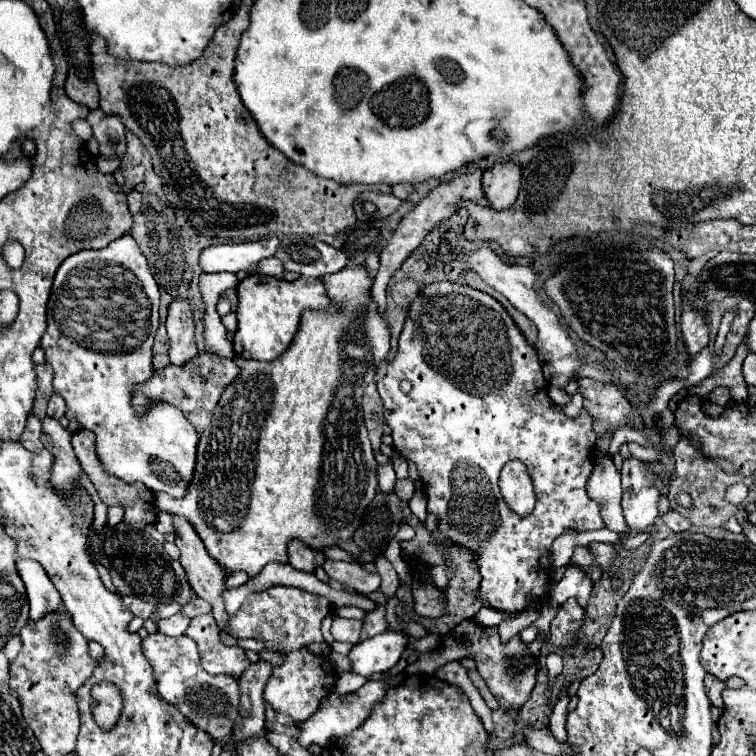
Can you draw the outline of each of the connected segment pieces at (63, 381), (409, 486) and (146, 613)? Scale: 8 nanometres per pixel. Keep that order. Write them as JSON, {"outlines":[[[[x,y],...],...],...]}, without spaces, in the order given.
{"outlines":[[[[124,235],[116,241],[112,241],[108,247],[104,249],[90,249],[90,251],[78,251],[74,253],[72,257],[68,257],[56,271],[56,277],[54,277],[54,287],[52,287],[52,295],[50,295],[50,301],[48,301],[48,329],[46,333],[42,335],[42,341],[40,341],[40,347],[44,349],[46,353],[46,361],[54,367],[54,393],[62,395],[66,399],[66,417],[68,419],[76,419],[84,429],[90,429],[94,431],[96,435],[96,447],[98,447],[98,457],[104,465],[104,469],[116,477],[120,477],[122,481],[126,483],[134,483],[134,481],[142,481],[150,491],[158,493],[158,491],[164,491],[168,495],[172,495],[174,499],[180,499],[184,497],[184,491],[188,491],[188,483],[192,483],[192,471],[194,471],[194,465],[196,465],[196,447],[198,447],[198,441],[200,441],[200,435],[198,431],[194,431],[192,423],[188,423],[188,419],[184,417],[184,413],[168,403],[154,403],[146,415],[146,419],[142,419],[134,407],[132,407],[132,391],[134,391],[134,385],[136,383],[142,383],[142,381],[148,381],[152,377],[152,343],[154,343],[154,335],[156,335],[156,329],[158,329],[158,323],[160,323],[160,315],[158,315],[158,303],[160,303],[160,293],[158,293],[158,285],[148,269],[148,261],[146,257],[142,255],[140,247],[136,245],[136,241],[132,239],[132,235]]],[[[410,477],[406,479],[398,479],[394,485],[394,493],[402,499],[402,501],[410,501],[414,495],[414,481]]],[[[124,597],[124,603],[128,605],[128,609],[136,617],[142,617],[142,619],[148,619],[156,611],[156,605],[154,603],[146,603],[146,601],[138,599],[138,597]]]]}

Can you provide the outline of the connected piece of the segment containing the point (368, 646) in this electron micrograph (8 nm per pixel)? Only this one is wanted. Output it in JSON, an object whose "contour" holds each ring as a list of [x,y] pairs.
{"contour":[[[386,629],[384,633],[370,637],[366,641],[360,641],[348,655],[352,659],[354,673],[372,677],[392,669],[400,661],[408,643],[410,637],[404,631],[392,629]]]}

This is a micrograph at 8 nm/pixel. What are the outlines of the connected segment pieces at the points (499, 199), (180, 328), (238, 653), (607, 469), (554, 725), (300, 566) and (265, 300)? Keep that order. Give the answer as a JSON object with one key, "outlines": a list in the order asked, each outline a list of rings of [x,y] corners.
{"outlines":[[[[496,163],[482,177],[484,193],[492,207],[506,209],[510,207],[520,191],[522,167],[518,163]]],[[[174,299],[168,311],[168,337],[170,337],[170,363],[184,365],[198,355],[194,343],[194,317],[190,305],[182,299]]],[[[198,615],[190,621],[186,633],[186,637],[194,639],[198,649],[200,649],[200,659],[202,659],[202,667],[212,673],[212,675],[232,675],[234,679],[240,679],[240,675],[250,667],[250,659],[246,657],[244,649],[240,647],[226,647],[220,637],[218,637],[218,627],[212,615]]],[[[596,457],[592,475],[588,477],[586,491],[590,499],[600,503],[600,515],[604,519],[604,525],[614,533],[628,533],[628,527],[624,523],[620,499],[622,499],[622,487],[620,487],[620,471],[614,467],[610,457]]],[[[564,691],[560,693],[560,699],[554,703],[552,707],[552,719],[550,719],[550,731],[556,737],[556,743],[566,743],[566,705],[568,705],[568,695],[564,695]]],[[[288,543],[288,557],[288,563],[304,573],[314,573],[316,567],[324,563],[324,555],[312,551],[310,547],[304,547],[304,543]]],[[[250,275],[238,283],[240,305],[236,309],[238,331],[234,335],[234,351],[244,359],[272,361],[280,357],[292,343],[300,325],[300,315],[304,309],[326,309],[330,305],[324,283],[320,279],[300,277],[292,283],[276,277]]]]}

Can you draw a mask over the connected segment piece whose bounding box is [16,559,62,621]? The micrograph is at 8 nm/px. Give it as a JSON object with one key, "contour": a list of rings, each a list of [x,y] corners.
{"contour":[[[18,559],[16,567],[18,567],[18,575],[22,577],[22,581],[26,585],[32,621],[38,621],[44,615],[56,611],[56,607],[60,609],[60,605],[62,605],[60,593],[56,591],[56,587],[48,579],[46,571],[40,567],[40,563],[36,563],[32,559]]]}

